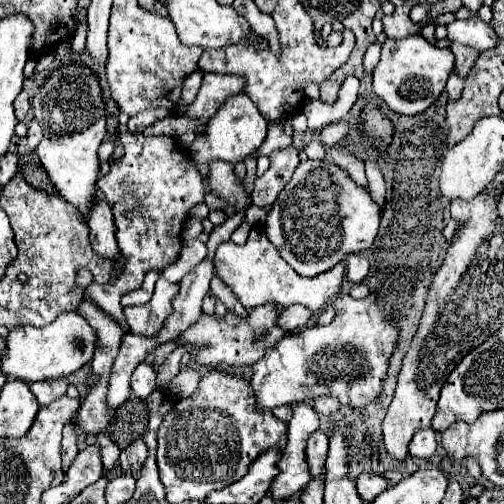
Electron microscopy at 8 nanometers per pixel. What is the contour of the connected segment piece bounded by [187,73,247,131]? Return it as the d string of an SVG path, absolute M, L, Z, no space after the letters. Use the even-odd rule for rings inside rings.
M205 73L201 89L195 101L187 107L187 117L199 121L199 129L205 131L209 119L219 111L219 107L239 93L245 93L243 79L237 75L219 75L219 73Z

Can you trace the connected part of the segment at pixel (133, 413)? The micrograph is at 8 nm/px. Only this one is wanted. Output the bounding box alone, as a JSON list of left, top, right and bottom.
[107,397,147,449]

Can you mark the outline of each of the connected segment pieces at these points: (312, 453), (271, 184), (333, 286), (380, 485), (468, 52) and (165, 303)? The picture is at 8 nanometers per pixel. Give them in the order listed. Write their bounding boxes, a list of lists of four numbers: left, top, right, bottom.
[[307,431,327,477],[251,147,299,211],[215,227,345,313],[355,473,389,503],[451,43,479,77],[125,279,179,337]]

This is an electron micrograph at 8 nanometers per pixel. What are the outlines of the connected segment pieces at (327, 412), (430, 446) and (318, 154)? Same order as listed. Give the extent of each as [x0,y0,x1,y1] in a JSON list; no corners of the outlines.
[[313,395,341,417],[409,429,437,459],[304,141,325,160]]

